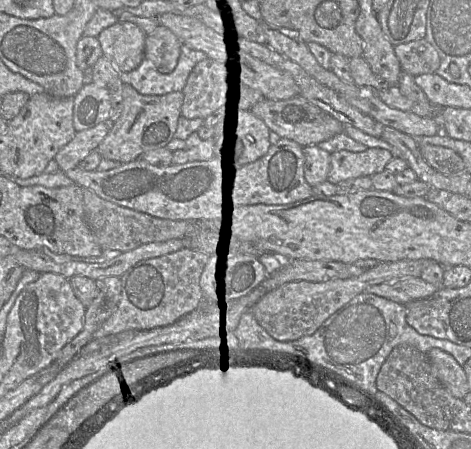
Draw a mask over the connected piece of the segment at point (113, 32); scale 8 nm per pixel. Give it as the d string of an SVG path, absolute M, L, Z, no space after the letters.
M117 21L102 30L96 38L103 55L119 72L134 70L144 59L146 35L131 22Z

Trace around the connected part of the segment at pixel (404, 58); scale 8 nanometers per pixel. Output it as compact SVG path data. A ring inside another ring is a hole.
M426 39L396 45L394 51L402 71L414 77L434 73L440 65L438 52Z

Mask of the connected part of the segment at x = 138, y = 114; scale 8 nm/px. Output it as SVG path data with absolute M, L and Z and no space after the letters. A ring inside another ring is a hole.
M122 84L121 114L111 123L109 132L96 150L102 158L125 164L141 158L148 151L166 147L174 138L184 95L182 91L164 95L142 95L133 86Z

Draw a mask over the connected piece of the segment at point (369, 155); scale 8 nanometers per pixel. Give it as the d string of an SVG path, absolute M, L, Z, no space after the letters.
M378 147L367 148L362 152L340 150L331 154L327 180L333 184L341 181L373 176L386 169L393 153Z

